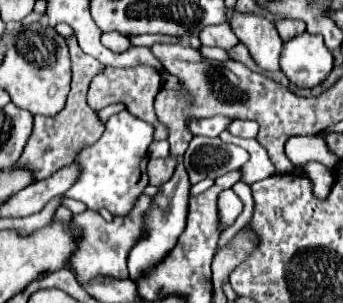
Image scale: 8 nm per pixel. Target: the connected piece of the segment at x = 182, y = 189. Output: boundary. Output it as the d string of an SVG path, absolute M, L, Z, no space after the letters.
M174 156L176 160L176 170L174 176L160 186L160 194L154 196L154 206L146 216L146 226L148 232L146 236L132 248L130 256L128 256L128 270L130 270L130 280L138 282L140 278L144 278L144 274L148 274L152 268L156 268L160 264L162 258L166 258L166 254L172 250L172 246L176 246L180 234L184 232L186 226L186 216L188 216L188 190L190 190L190 182L188 182L188 174L182 162L182 156Z

